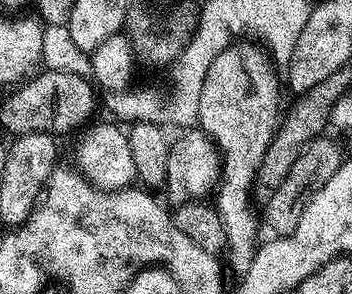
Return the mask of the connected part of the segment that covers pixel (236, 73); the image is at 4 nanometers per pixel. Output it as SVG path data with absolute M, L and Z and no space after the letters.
M233 44L225 52L218 54L213 64L209 64L209 72L205 72L205 84L201 84L198 129L214 143L218 157L221 159L217 185L213 190L213 199L215 198L213 207L223 229L225 250L228 251L227 262L239 276L246 274L261 238L259 222L255 219L255 210L251 207L251 202L253 203L253 187L259 165L277 129L275 112L279 108L279 78L275 73L277 73L276 67L261 50L259 52L249 46Z

